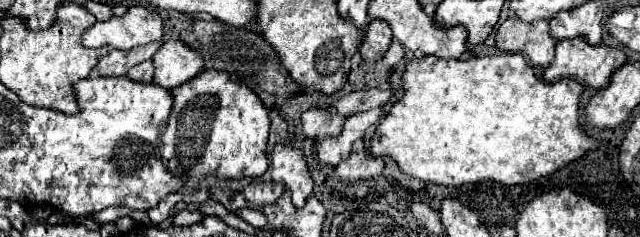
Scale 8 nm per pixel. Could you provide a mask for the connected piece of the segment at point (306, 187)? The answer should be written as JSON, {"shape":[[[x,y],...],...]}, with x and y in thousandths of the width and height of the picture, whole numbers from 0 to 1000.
{"shape":[[[433,612],[423,654],[423,696],[427,764],[442,764],[445,797],[455,806],[458,865],[473,873],[477,840],[489,806],[489,755],[483,738],[473,637],[448,612]]]}

